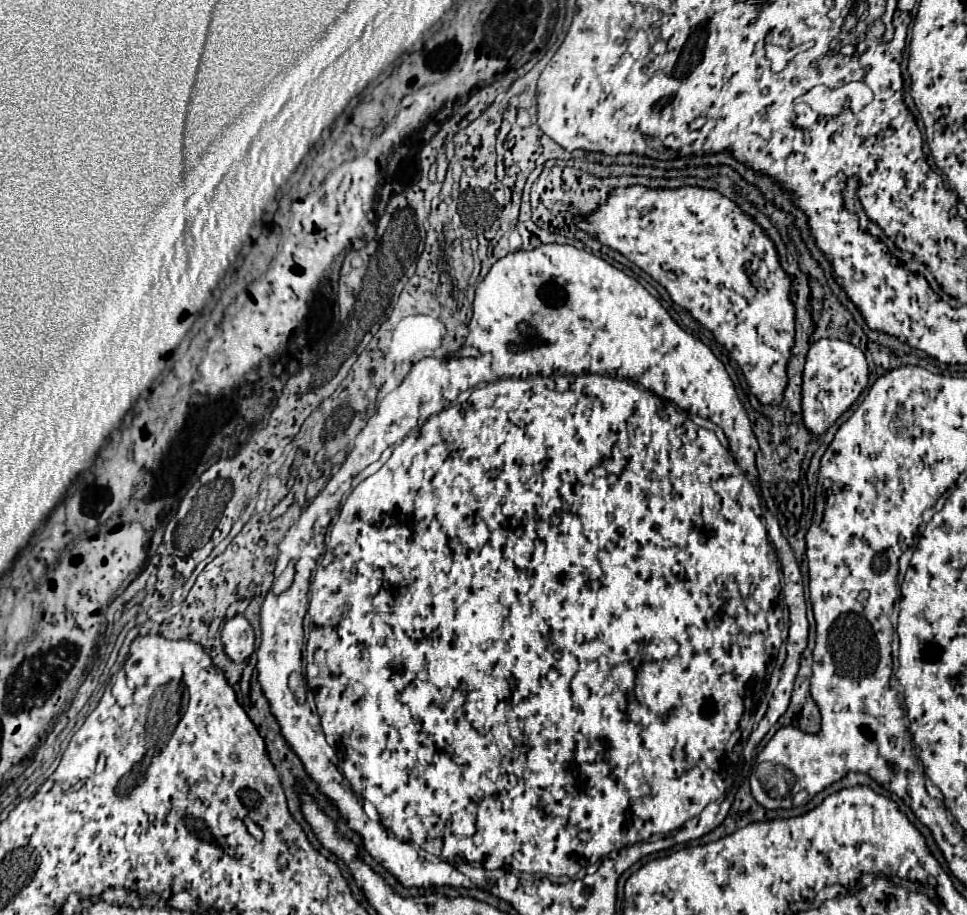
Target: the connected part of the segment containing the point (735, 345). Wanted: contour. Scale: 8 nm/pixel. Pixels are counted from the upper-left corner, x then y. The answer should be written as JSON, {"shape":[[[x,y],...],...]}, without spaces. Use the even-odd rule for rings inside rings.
{"shape":[[[634,184],[626,188],[612,188],[604,204],[586,216],[574,216],[574,224],[600,244],[618,250],[656,282],[660,282],[668,290],[670,298],[678,306],[686,308],[730,352],[730,356],[742,368],[750,392],[762,404],[782,402],[788,384],[786,366],[794,348],[796,314],[794,302],[790,300],[792,280],[778,262],[774,240],[770,240],[736,202],[712,188],[648,188]],[[746,264],[750,264],[750,270],[758,276],[758,286],[752,284]]]}

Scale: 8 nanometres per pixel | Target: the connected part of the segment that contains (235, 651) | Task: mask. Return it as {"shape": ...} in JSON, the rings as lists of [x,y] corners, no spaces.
{"shape":[[[234,616],[222,628],[224,652],[232,662],[244,662],[254,652],[254,630],[242,616]]]}

